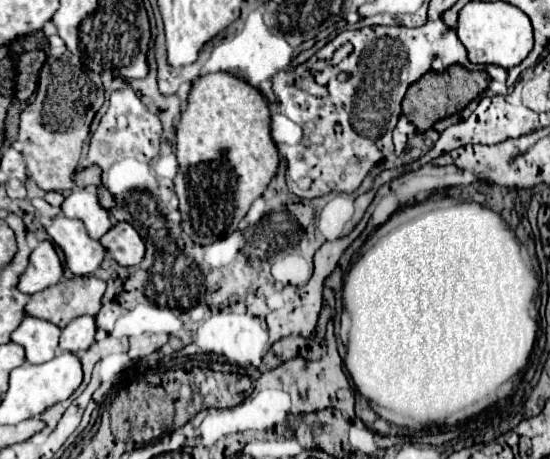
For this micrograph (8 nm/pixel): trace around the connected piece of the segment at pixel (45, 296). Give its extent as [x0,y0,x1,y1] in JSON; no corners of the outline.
[25,277,105,329]

